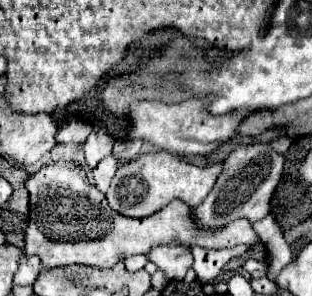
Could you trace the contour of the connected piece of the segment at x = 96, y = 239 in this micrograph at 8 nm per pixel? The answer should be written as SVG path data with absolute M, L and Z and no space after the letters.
M56 161L40 167L28 175L26 189L30 193L28 229L24 233L24 255L38 255L44 267L64 265L90 265L112 267L128 255L146 255L154 245L200 245L208 249L236 247L246 243L254 247L260 239L252 231L252 225L244 219L232 221L222 231L200 231L188 215L188 205L172 201L158 213L144 219L124 217L108 207L104 193L96 185L88 183L86 171L72 161Z

